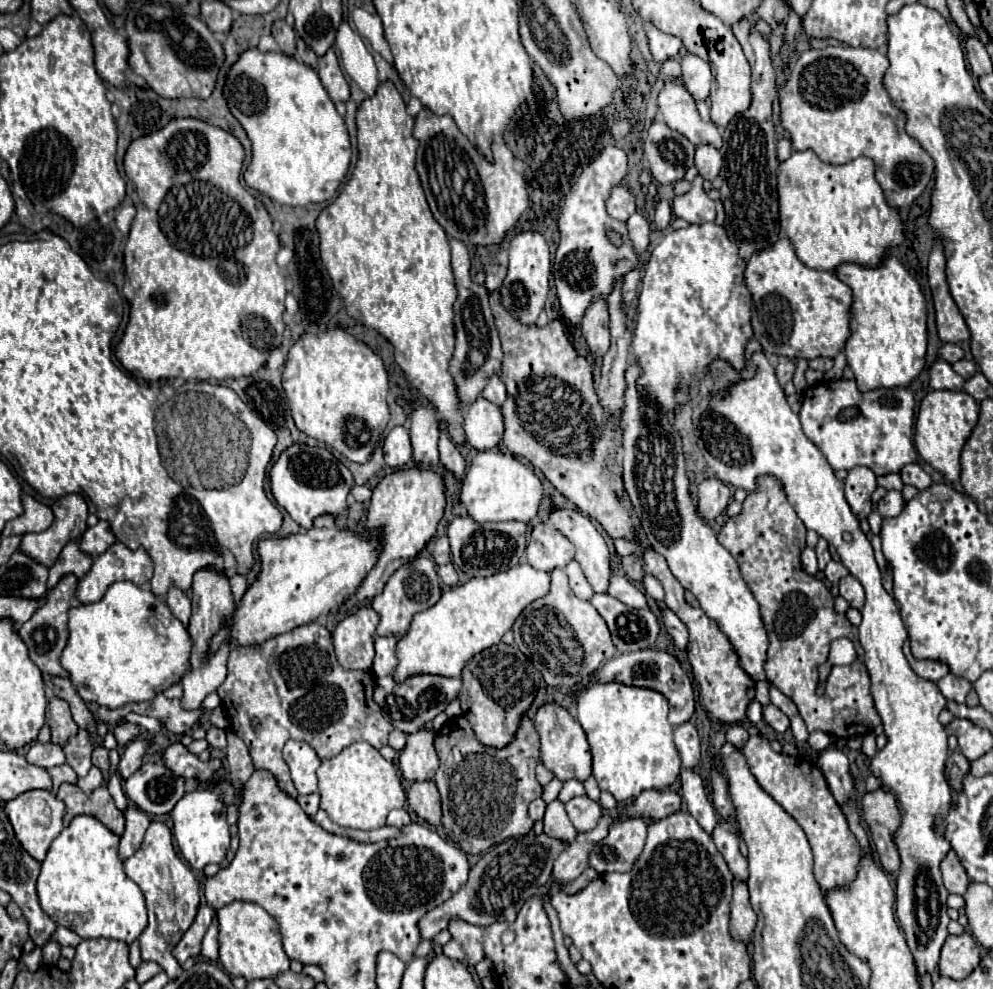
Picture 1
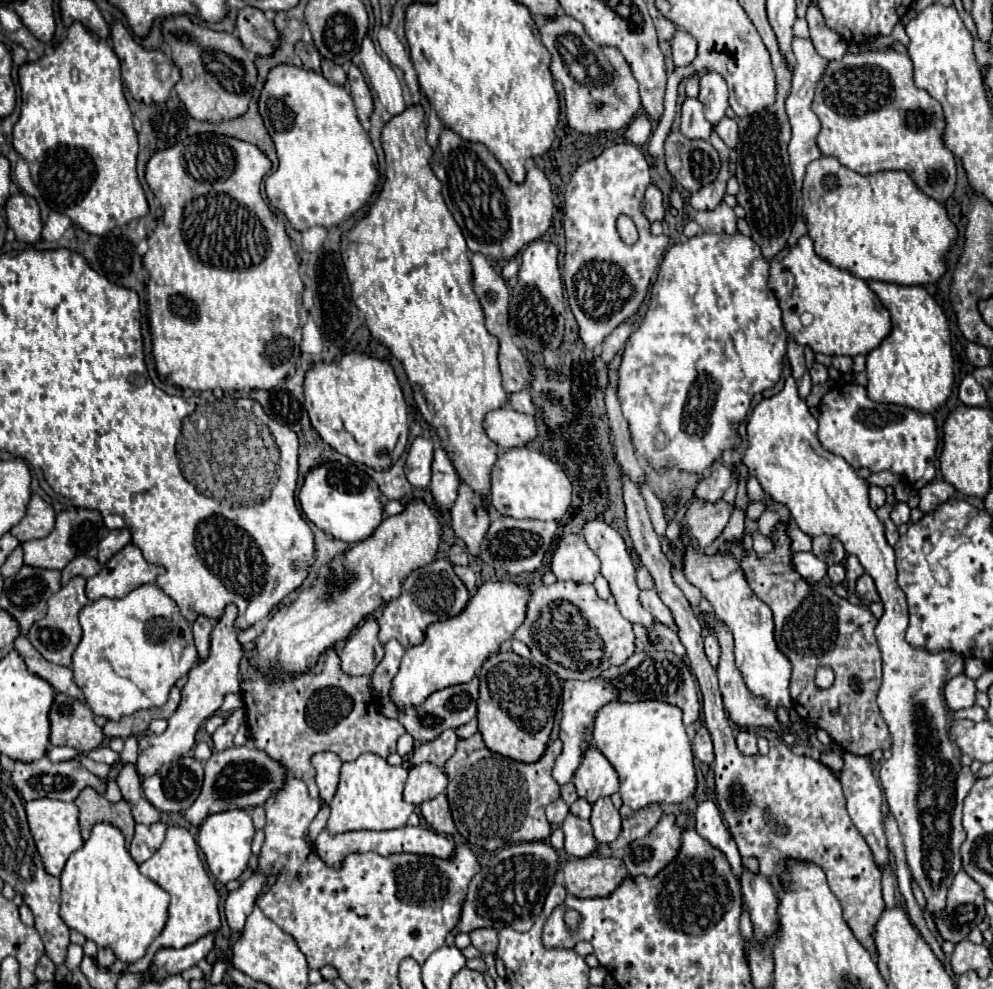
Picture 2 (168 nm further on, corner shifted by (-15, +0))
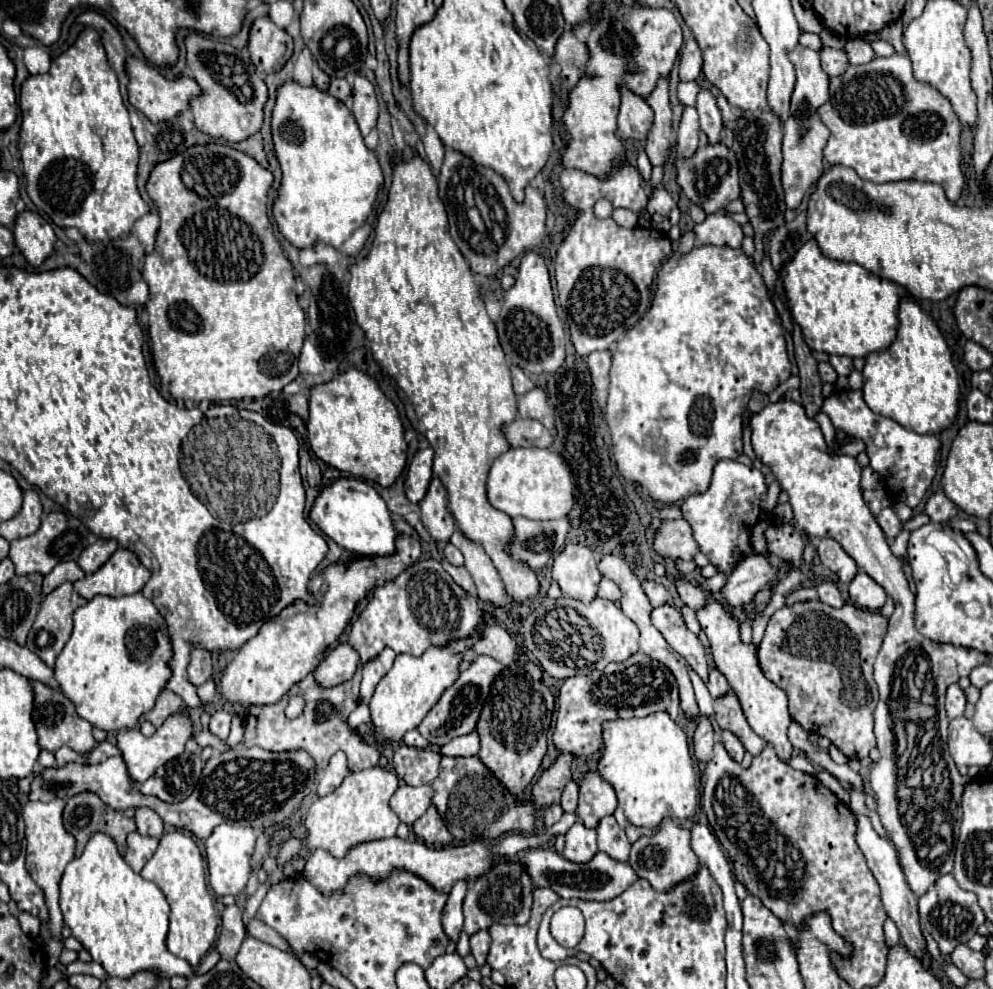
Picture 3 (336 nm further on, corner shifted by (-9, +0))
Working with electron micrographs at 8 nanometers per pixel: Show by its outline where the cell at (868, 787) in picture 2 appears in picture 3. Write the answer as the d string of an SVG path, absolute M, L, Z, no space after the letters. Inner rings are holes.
M856 814L856 820L858 820L858 846L862 848L866 860L868 860L868 868L872 870L874 878L878 880L880 884L880 890L882 890L882 904L888 912L888 916L894 920L894 924L898 926L898 932L900 932L900 938L902 938L902 944L908 948L908 952L912 956L916 956L926 970L932 970L932 958L928 954L928 948L926 948L926 938L922 936L922 930L920 930L920 918L918 918L918 898L914 896L914 892L910 890L908 882L906 882L906 876L898 864L898 856L894 852L894 848L882 840L872 824L870 824L870 818L868 816L858 816Z

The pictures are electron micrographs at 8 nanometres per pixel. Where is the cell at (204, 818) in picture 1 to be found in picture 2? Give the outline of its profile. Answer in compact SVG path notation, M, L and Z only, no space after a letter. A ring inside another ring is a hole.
M234 808L228 812L216 812L216 814L204 818L204 822L198 828L198 846L206 856L206 864L212 872L212 876L218 882L226 884L230 880L236 880L246 870L248 858L250 858L252 836L254 836L252 818L242 808Z

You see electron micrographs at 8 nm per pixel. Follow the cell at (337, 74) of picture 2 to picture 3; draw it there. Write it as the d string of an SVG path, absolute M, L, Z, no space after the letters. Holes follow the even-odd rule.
M332 78L328 94L334 96L336 100L340 100L340 102L346 102L352 96L352 88L350 88L350 84L344 78Z

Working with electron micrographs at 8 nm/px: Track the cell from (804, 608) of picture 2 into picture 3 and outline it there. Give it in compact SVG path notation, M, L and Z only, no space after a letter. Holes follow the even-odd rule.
M806 600L798 606L800 608L782 608L768 620L764 640L758 650L760 668L770 682L778 684L778 688L788 694L788 712L792 720L796 720L808 732L826 736L850 760L860 760L876 746L872 714L878 704L878 688L872 678L872 666L882 646L888 620L880 612L870 612L852 604L832 608L820 600Z

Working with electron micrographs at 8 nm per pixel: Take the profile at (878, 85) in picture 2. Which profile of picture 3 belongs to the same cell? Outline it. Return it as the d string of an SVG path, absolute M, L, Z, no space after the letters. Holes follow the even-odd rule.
M892 54L888 58L874 58L872 62L868 64L862 64L862 66L848 66L846 74L838 76L838 78L832 78L830 82L830 92L832 92L832 102L826 102L824 106L818 108L818 114L822 118L822 122L826 124L828 130L832 130L830 134L830 140L824 148L824 158L836 166L836 164L842 164L842 166L848 166L848 168L854 168L856 174L862 178L862 180L870 180L870 182L898 182L898 180L918 180L918 182L932 182L932 184L940 184L948 196L950 202L956 202L962 194L962 188L964 188L964 174L962 174L962 168L960 168L960 162L962 162L962 150L960 150L960 134L962 134L962 124L958 120L958 116L954 114L952 110L952 104L950 100L946 100L934 86L926 84L926 82L918 82L914 76L912 76L912 62L908 56L900 56L900 54Z

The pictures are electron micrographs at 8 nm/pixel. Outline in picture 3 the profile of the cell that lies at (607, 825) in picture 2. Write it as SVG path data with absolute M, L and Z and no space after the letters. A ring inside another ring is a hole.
M614 816L602 818L596 832L598 832L598 850L600 852L606 852L614 860L628 862L630 842L628 842L624 830L616 824Z

